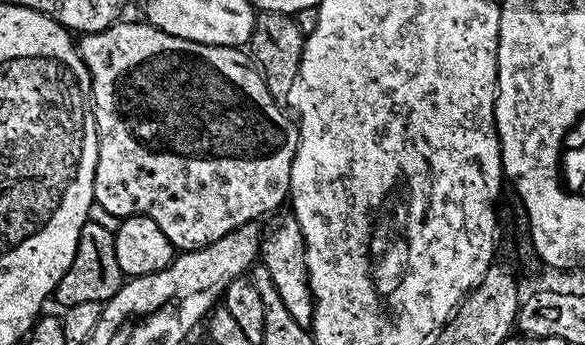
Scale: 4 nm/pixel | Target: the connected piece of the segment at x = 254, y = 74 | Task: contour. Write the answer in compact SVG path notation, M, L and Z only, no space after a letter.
M118 20L116 25L102 33L87 33L80 38L79 48L89 67L93 80L93 114L97 124L99 155L95 167L93 200L120 219L126 217L150 217L159 223L159 231L167 235L174 250L188 251L202 245L215 243L231 231L256 222L257 217L286 204L291 183L291 163L297 150L297 125L285 114L286 110L275 103L261 70L253 64L253 58L244 48L235 46L213 46L176 38L175 35L160 32L155 26L137 21Z

